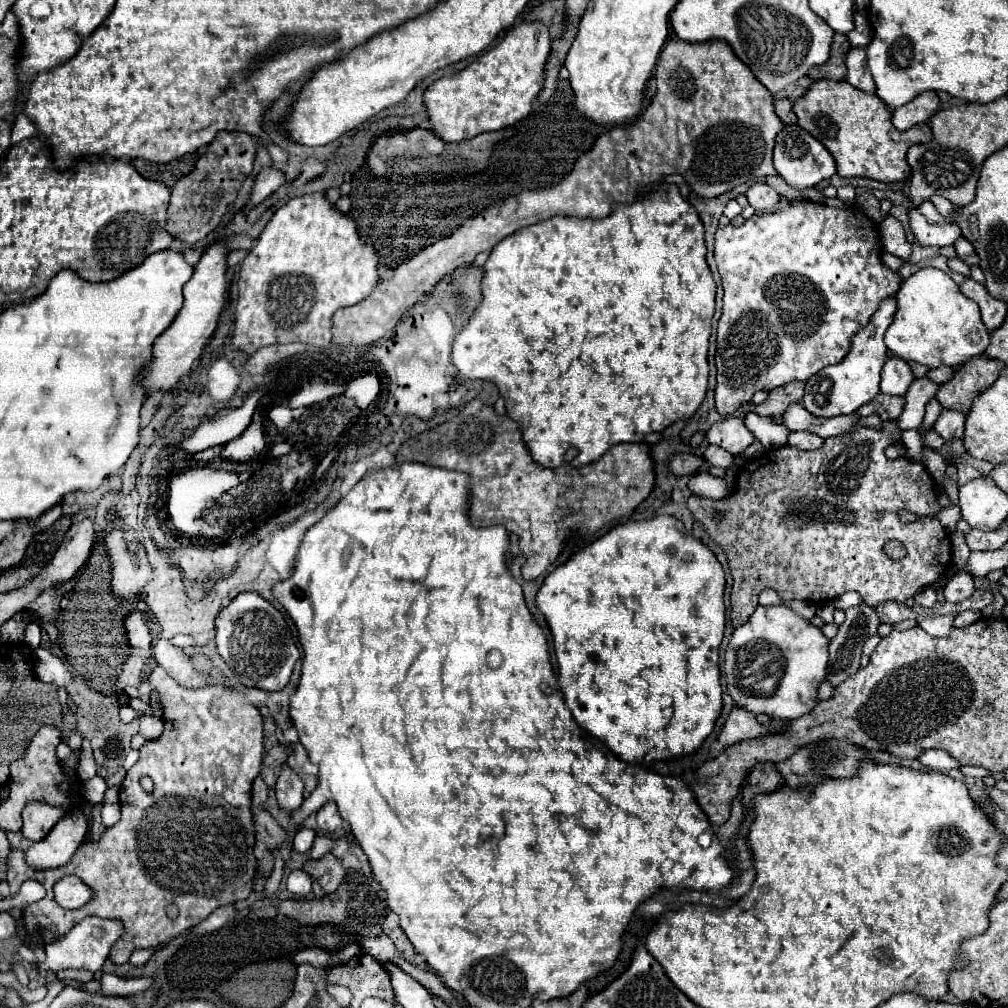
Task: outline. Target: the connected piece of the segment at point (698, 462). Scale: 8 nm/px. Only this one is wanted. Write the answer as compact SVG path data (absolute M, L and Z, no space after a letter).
M677 453L671 459L671 473L681 477L681 475L693 475L705 465L705 459L693 453Z

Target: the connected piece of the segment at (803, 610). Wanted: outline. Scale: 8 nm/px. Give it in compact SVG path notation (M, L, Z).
M787 601L785 603L789 609L793 609L799 617L803 617L803 619L811 619L813 615L815 615L815 605L811 605L811 603L805 603L805 601Z

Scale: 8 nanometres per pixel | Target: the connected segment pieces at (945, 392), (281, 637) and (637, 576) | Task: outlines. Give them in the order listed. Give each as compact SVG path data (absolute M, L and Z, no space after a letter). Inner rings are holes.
M977 355L969 359L965 365L959 365L955 369L949 381L939 385L937 391L939 403L949 409L967 413L973 399L999 377L1001 367L1005 367L1003 361L993 361L985 355Z
M243 591L235 599L231 599L231 603L219 611L215 629L217 653L231 667L235 679L241 685L265 691L279 691L287 685L301 655L291 639L291 631L283 615L259 593Z
M657 515L645 521L627 521L613 527L609 533L597 537L595 541L577 549L563 565L553 569L539 593L537 593L537 609L545 617L551 637L553 649L559 665L559 687L563 691L567 709L573 713L573 719L581 729L589 731L593 737L603 741L617 757L623 761L633 761L635 765L647 765L651 761L693 753L703 739L713 731L713 725L721 713L721 683L719 683L719 645L723 641L725 629L725 571L717 561L715 553L703 543L697 541L685 525L671 515Z

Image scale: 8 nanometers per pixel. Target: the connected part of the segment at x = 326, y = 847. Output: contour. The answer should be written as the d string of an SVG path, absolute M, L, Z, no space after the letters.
M316 836L310 849L310 859L320 859L326 853L333 851L335 839L326 836Z

